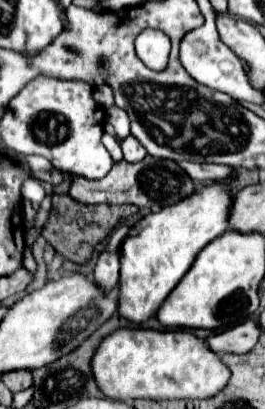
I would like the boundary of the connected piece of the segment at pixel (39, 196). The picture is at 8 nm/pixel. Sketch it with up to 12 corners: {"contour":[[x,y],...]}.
{"contour":[[26,179],[22,199],[40,203],[44,187],[34,179]]}

